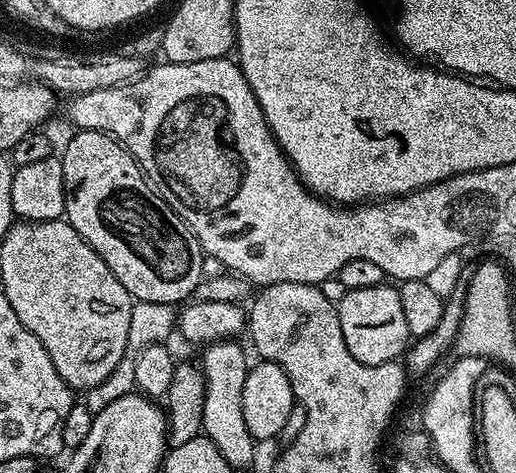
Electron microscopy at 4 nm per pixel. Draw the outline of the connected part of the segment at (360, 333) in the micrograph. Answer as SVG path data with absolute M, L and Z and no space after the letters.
M391 285L344 290L340 302L338 298L336 311L342 324L346 348L350 348L350 356L354 356L354 360L362 360L362 364L386 364L397 361L410 345L400 292L395 285Z

